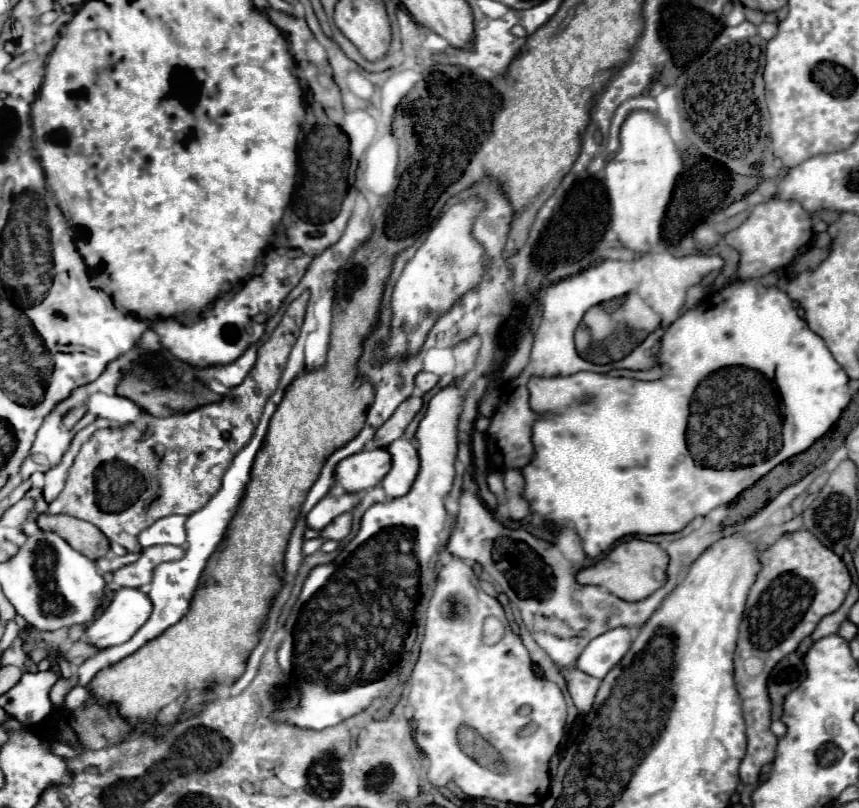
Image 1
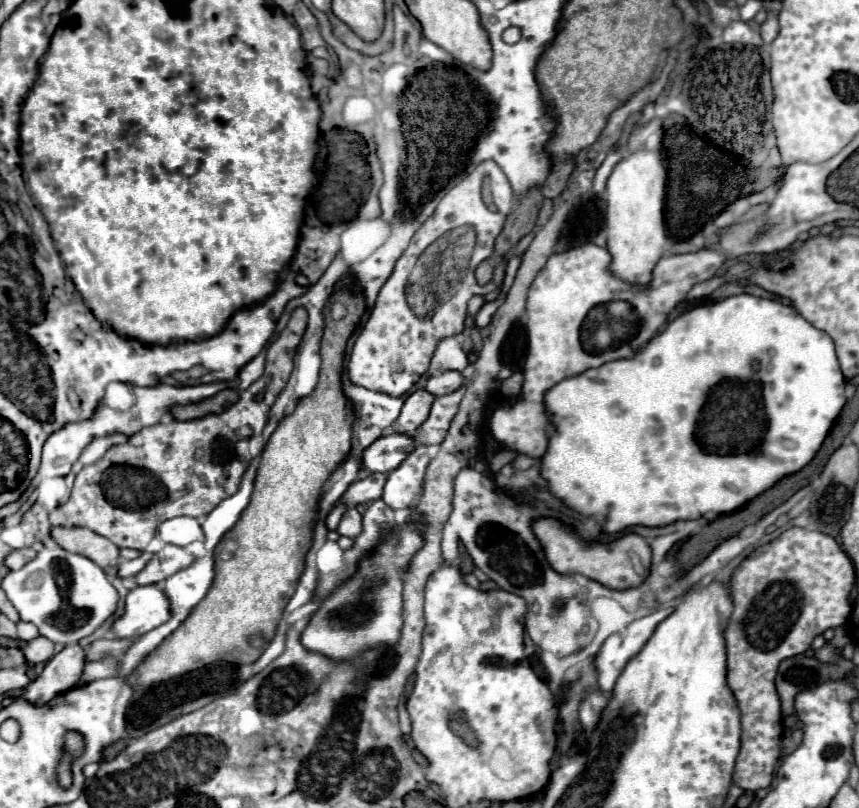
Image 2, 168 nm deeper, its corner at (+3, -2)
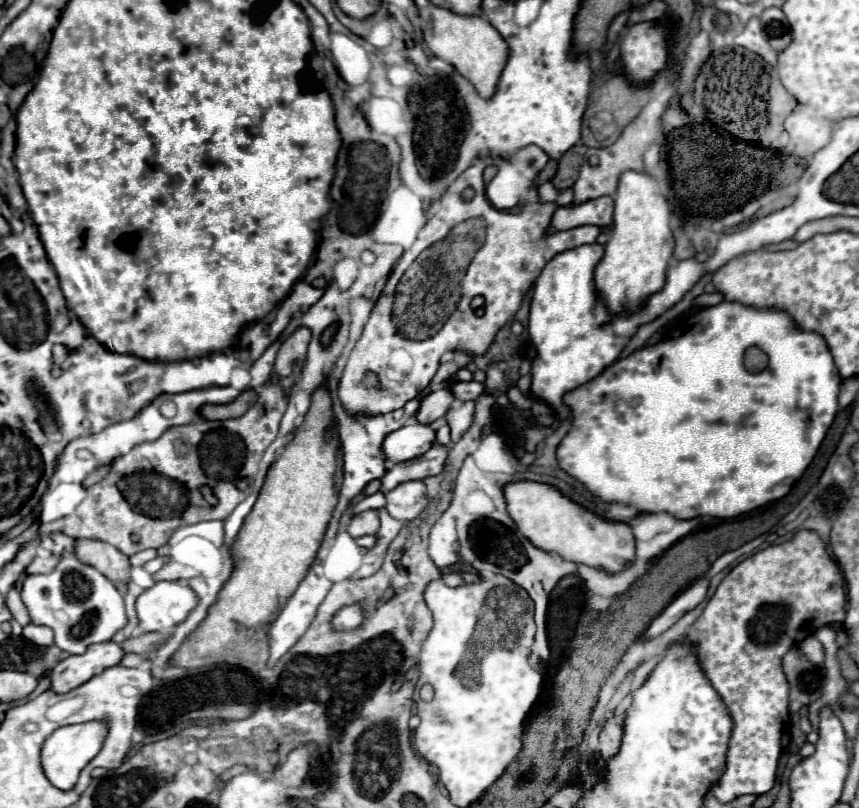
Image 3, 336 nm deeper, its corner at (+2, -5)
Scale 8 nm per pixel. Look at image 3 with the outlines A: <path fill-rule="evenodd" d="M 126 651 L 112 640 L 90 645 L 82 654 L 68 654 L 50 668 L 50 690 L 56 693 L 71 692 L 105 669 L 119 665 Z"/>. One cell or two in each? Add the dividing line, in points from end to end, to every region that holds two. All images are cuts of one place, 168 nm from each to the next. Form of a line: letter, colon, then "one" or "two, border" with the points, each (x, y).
A: one

